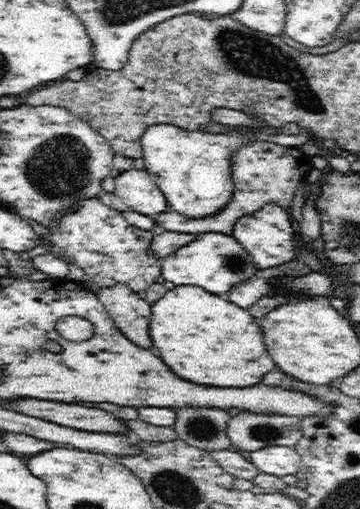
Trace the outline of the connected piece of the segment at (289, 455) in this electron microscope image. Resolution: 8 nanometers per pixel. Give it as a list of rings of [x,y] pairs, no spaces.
[[[273,445],[250,452],[249,461],[260,473],[274,476],[295,475],[300,471],[301,456],[294,447]]]

